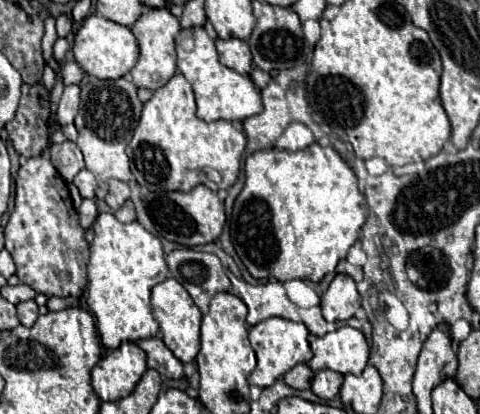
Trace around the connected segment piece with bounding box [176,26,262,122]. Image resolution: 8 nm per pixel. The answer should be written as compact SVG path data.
M184 28L176 36L176 52L178 52L178 72L192 84L198 116L204 122L214 120L246 120L258 112L262 112L260 92L256 92L252 80L242 76L218 62L218 52L214 40L206 34L204 28Z

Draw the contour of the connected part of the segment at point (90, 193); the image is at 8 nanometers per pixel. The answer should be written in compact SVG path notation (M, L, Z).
M80 170L74 178L74 186L80 190L80 196L82 198L94 198L94 192L96 192L96 178L92 172L88 170Z

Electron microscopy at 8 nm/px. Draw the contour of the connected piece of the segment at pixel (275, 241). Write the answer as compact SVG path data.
M318 142L310 144L308 148L304 150L296 150L296 152L290 152L290 150L276 150L276 148L270 148L270 150L258 150L254 154L250 154L246 158L246 164L244 164L244 172L246 172L246 180L244 180L244 188L242 192L238 194L236 202L234 202L234 212L232 212L232 220L230 220L230 234L232 234L232 244L240 256L240 260L244 262L244 266L248 268L248 272L258 278L258 280L280 280L280 282L288 282L288 280L294 280L294 278L300 278L300 280L310 280L310 282L320 282L328 272L334 272L336 264L348 254L350 246L360 238L360 228L362 224L366 222L368 218L368 206L366 206L366 200L364 196L358 192L358 184L356 184L356 176L352 172L352 168L338 156L338 152L328 146L320 146Z

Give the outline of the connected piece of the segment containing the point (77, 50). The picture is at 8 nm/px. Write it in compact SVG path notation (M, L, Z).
M92 14L84 20L82 28L76 32L72 50L74 50L74 58L80 64L80 68L86 74L96 76L100 80L122 78L124 74L128 74L132 70L132 66L138 60L138 44L136 44L132 30L126 26L120 26L112 20L106 20L98 14Z

